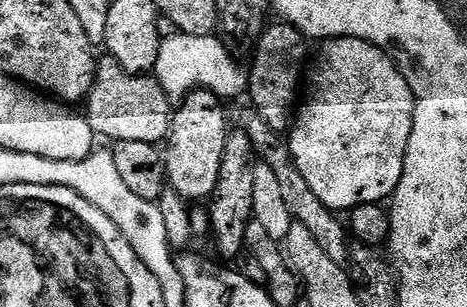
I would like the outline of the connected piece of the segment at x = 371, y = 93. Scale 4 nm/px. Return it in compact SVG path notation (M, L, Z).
M332 37L322 45L323 50L316 57L314 54L310 62L305 92L289 129L289 144L297 171L305 175L305 183L313 187L313 195L330 209L350 211L359 205L386 202L401 183L405 151L415 118L413 91L395 62L373 43L352 37Z

